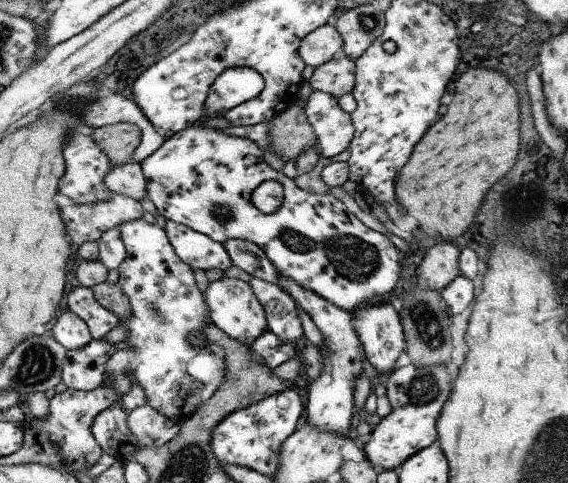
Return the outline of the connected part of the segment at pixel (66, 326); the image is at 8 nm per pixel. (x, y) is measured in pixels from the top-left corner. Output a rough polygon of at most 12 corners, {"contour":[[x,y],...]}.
{"contour":[[67,310],[50,334],[67,350],[93,339],[88,324]]}

